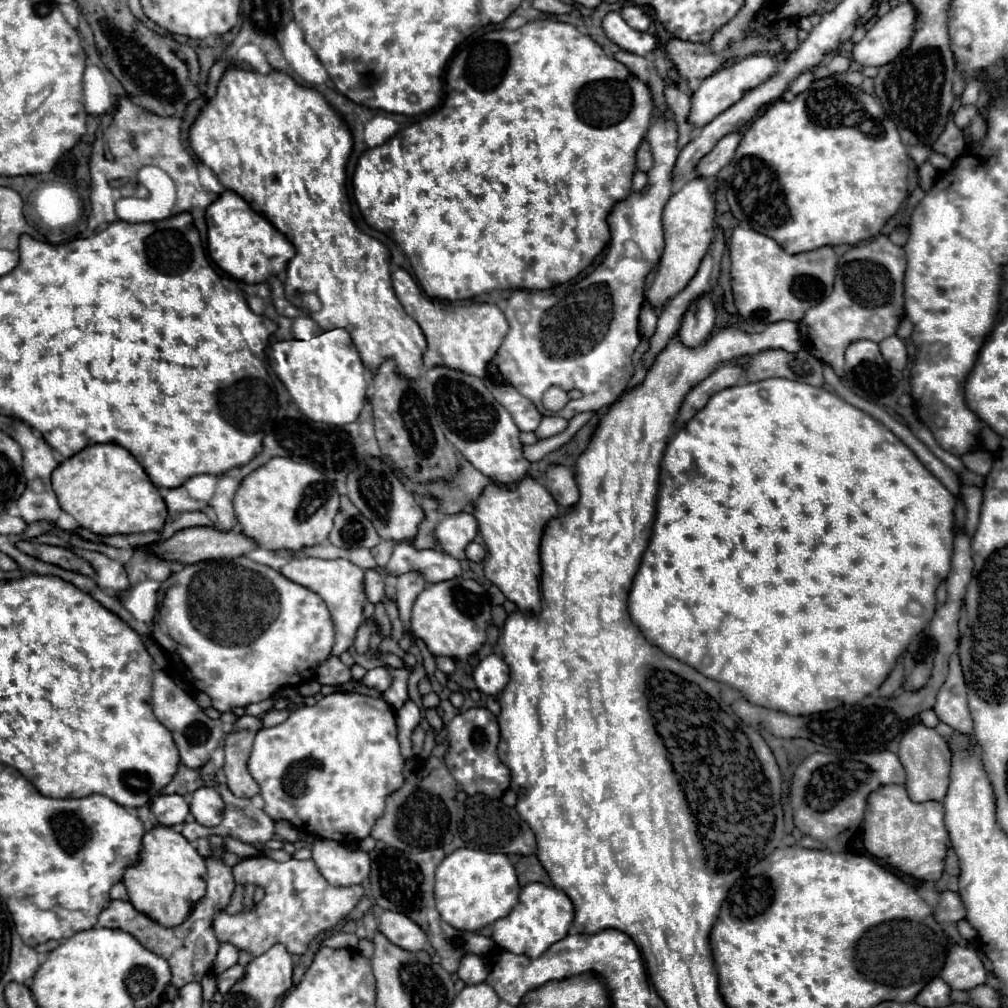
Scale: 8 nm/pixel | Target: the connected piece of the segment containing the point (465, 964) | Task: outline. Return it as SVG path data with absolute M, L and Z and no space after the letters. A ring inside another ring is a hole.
M465 954L461 958L461 966L459 966L457 974L465 984L477 984L477 982L485 982L487 968L485 968L485 962L481 956Z

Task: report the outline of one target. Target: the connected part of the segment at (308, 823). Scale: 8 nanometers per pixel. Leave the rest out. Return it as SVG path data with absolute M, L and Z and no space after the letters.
M335 692L335 694L323 696L313 706L301 706L301 708L293 710L285 722L273 726L273 728L261 728L257 732L257 736L255 736L253 752L251 752L251 758L249 758L249 772L257 780L257 784L261 788L261 796L265 800L263 810L265 810L265 814L269 814L269 818L273 818L275 822L277 820L287 820L297 830L303 830L309 836L329 838L329 840L337 840L341 844L353 844L353 842L359 842L365 836L369 836L373 824L377 822L377 818L381 818L381 814L385 810L387 794L397 790L397 786L401 786L401 782L403 782L403 772L401 770L403 770L403 756L399 752L393 708L383 698L375 698L375 696L367 696L367 694L359 694L359 692Z

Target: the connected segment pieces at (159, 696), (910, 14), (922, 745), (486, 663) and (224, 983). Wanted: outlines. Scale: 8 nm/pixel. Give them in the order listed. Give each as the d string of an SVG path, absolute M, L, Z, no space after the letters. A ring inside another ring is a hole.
M157 670L155 672L155 682L153 682L153 700L151 700L153 712L157 716L157 720L171 730L173 740L177 744L179 756L181 756L181 764L185 764L187 768L201 768L211 752L219 746L221 738L223 738L223 724L221 720L213 720L209 718L199 706L197 702L185 694L165 672Z
M911 2L893 6L885 16L877 18L865 38L855 44L853 58L863 66L883 66L909 48L915 34L917 10Z
M921 720L911 724L899 742L899 760L907 772L907 792L913 802L927 802L937 800L941 802L945 798L945 790L949 786L949 766L951 766L951 752L947 742L937 734L935 728L925 726Z
M491 654L485 660L481 660L481 664L473 672L473 678L483 694L497 696L509 682L509 668L501 656Z
M235 964L235 966L231 966L229 970L225 970L223 974L219 974L219 976L217 976L217 988L219 988L219 992L221 992L221 994L229 992L229 988L243 976L243 972L245 972L245 966Z

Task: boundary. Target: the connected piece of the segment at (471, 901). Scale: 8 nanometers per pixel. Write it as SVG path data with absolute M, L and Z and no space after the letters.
M457 848L435 872L435 904L445 922L457 930L481 930L513 910L519 898L519 882L513 864L505 854L491 854L477 848Z

